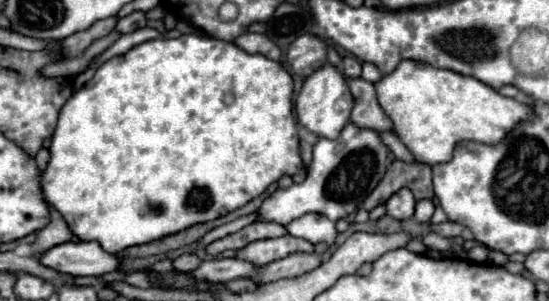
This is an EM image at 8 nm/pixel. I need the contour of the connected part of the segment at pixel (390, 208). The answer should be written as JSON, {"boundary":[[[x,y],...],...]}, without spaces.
{"boundary":[[[400,189],[386,201],[386,211],[392,219],[410,219],[414,215],[416,199],[408,189]]]}

